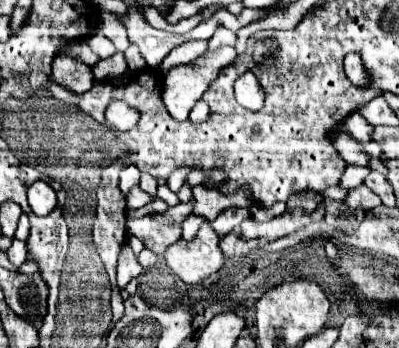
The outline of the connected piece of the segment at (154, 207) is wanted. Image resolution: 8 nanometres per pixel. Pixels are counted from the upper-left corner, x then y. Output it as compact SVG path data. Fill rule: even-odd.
M155 197L153 200L153 204L149 204L149 206L145 206L145 208L141 208L141 210L135 210L135 212L129 212L129 218L141 218L141 216L145 216L145 214L149 214L149 212L165 212L168 206L158 197Z

